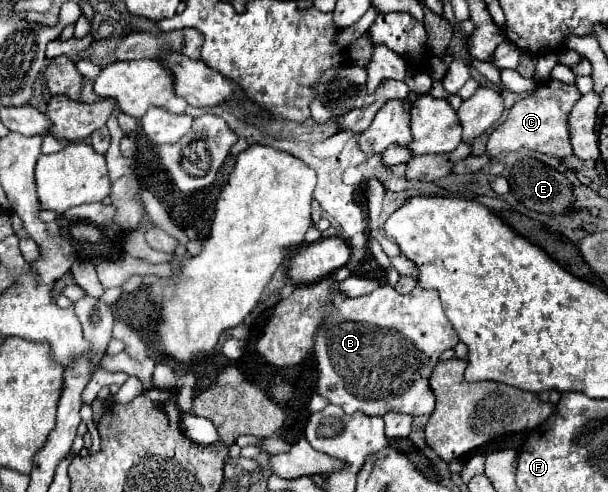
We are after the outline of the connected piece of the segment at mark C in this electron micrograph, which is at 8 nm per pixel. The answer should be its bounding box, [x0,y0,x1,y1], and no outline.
[487,81,581,159]

